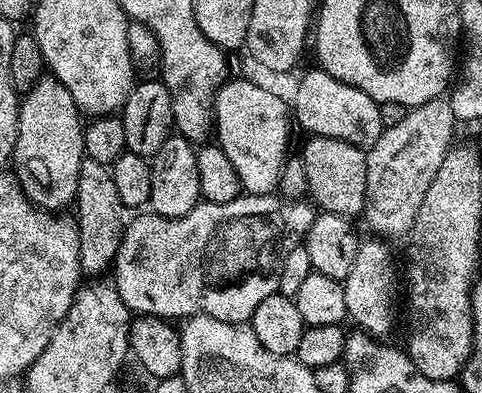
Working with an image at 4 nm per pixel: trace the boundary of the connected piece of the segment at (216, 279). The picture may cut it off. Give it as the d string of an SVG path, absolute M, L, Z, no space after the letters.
M249 193L221 205L201 200L185 217L159 217L151 211L137 212L128 222L114 262L115 287L136 315L165 319L206 315L235 325L251 322L254 311L258 311L258 303L270 299L270 295L279 290L284 254L298 241L292 233L307 234L316 215L311 200L292 199L286 203L285 198L276 193Z

